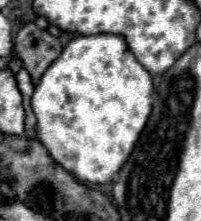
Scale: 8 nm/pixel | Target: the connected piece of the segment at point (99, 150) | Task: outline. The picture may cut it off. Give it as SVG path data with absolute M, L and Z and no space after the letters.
M79 35L67 43L59 59L43 73L31 97L37 117L37 139L47 147L51 159L83 183L103 185L119 171L133 151L151 113L153 81L149 71L135 59L119 35Z

